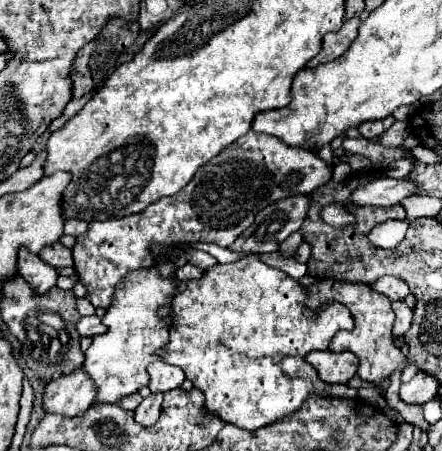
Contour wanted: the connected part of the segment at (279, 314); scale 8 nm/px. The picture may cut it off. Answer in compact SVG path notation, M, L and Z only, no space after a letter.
M251 253L233 263L217 263L205 269L199 281L189 281L187 287L173 299L171 337L167 343L165 361L185 371L187 379L205 395L205 405L227 423L247 431L275 423L293 413L303 401L315 393L321 397L331 395L329 385L323 383L311 363L305 361L313 349L327 349L339 329L351 329L353 317L343 303L325 303L317 309L305 305L307 289L291 279L287 273L269 267L257 253Z

